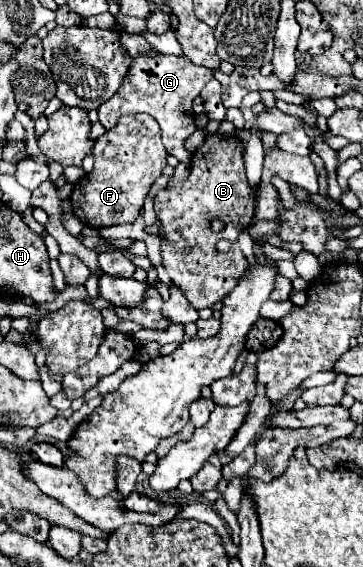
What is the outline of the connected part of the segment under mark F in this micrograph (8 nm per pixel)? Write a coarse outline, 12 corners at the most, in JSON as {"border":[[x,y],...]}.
{"border":[[125,115],[69,197],[93,229],[133,223],[167,165],[153,117]]}

